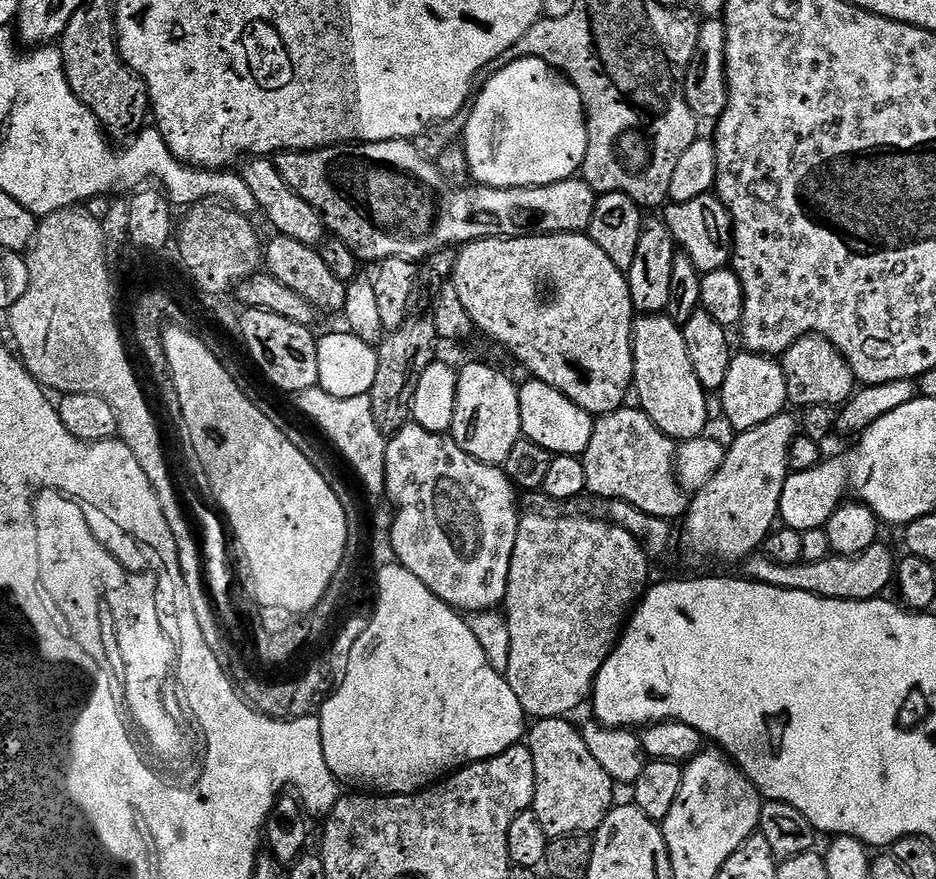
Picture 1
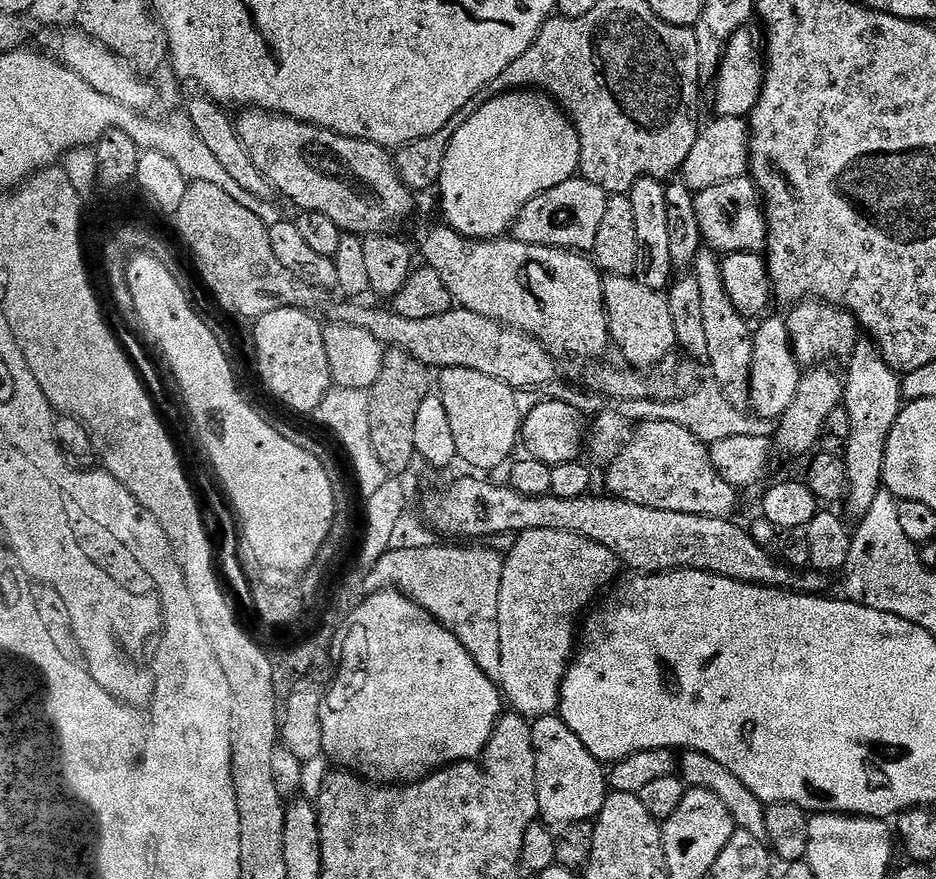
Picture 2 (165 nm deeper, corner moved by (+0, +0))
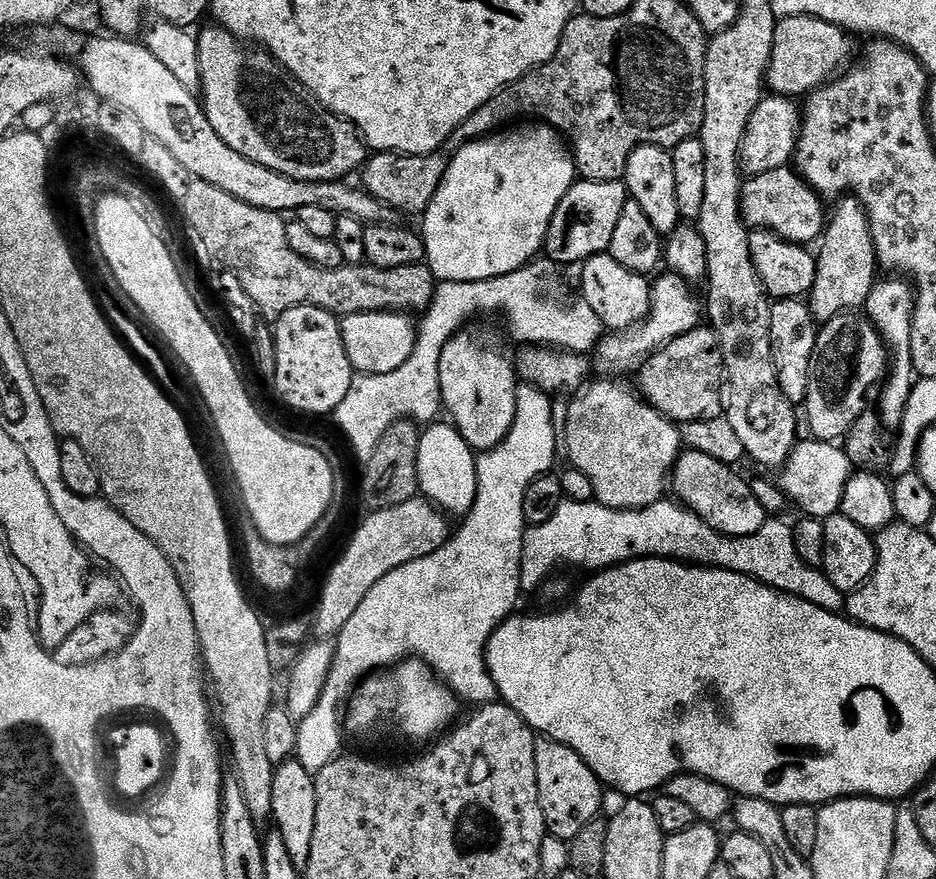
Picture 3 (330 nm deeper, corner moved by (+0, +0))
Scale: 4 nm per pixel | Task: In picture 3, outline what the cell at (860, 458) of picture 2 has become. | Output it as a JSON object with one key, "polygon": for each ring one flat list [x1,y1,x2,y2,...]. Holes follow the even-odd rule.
{"polygon":[[877,279,870,290,866,305,866,315,879,330,880,337,884,339,884,347,888,350,890,363,879,389,881,392,878,411,880,419,892,430,899,429,906,413,907,399,910,398,912,386,918,379,918,373,912,366,912,314,916,309,916,297,913,285,907,279,904,280]]}

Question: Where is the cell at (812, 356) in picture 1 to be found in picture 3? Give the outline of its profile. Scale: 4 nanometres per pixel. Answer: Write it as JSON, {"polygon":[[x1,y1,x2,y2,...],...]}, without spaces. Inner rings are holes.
{"polygon":[[852,194,845,195,840,202,836,213,833,216,831,213,818,244,820,252,816,256,816,277,810,293,810,307,813,317,820,322,834,318,839,312,863,309,878,279,876,247,866,210]]}

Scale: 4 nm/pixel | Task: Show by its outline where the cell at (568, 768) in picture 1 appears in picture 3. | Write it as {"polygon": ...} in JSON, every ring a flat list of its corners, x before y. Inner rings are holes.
{"polygon":[[537,739,534,766,538,770,538,798,547,831,571,842,574,834,578,834,578,830,582,830,586,822,601,815,600,803,604,800,605,792,602,781,596,777,595,770,569,744,557,740]]}

